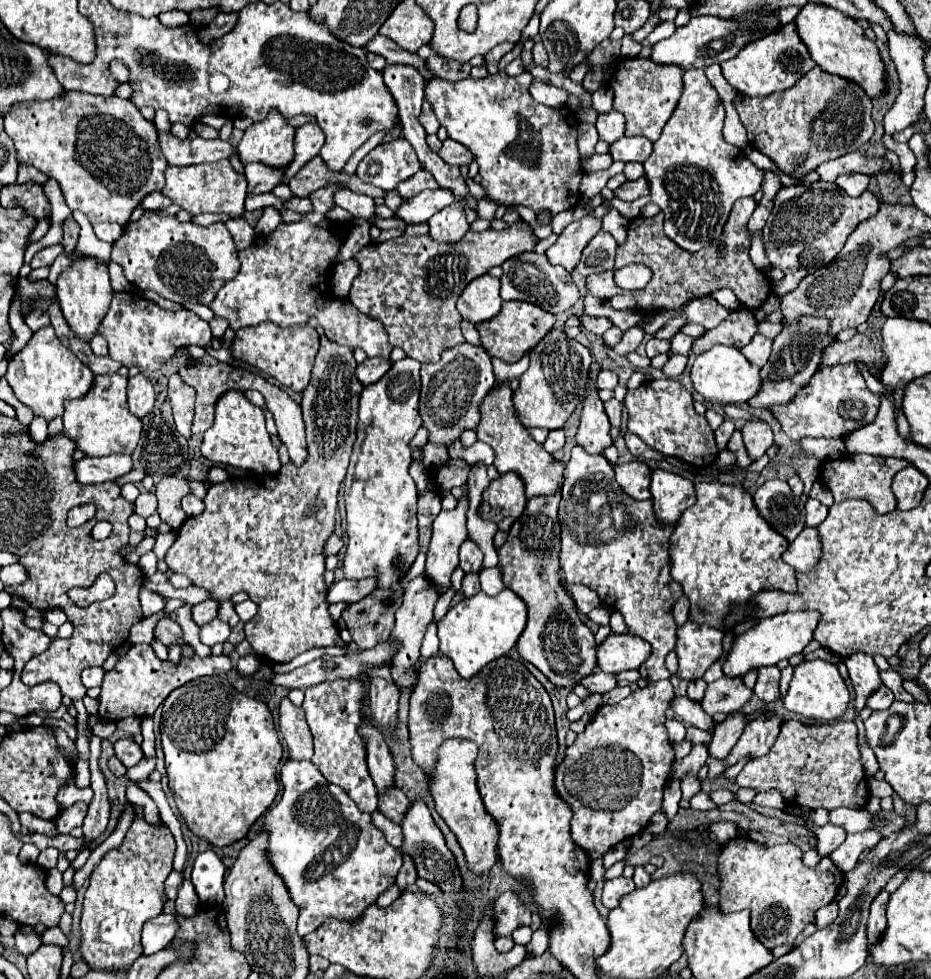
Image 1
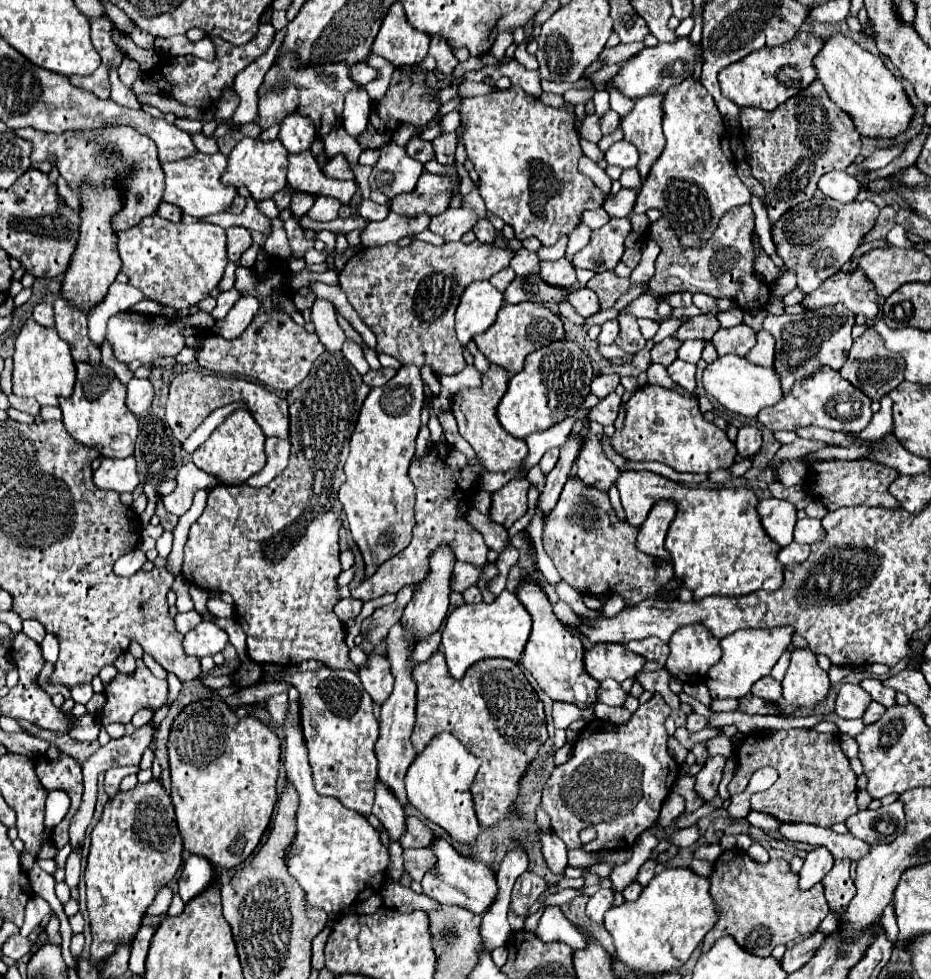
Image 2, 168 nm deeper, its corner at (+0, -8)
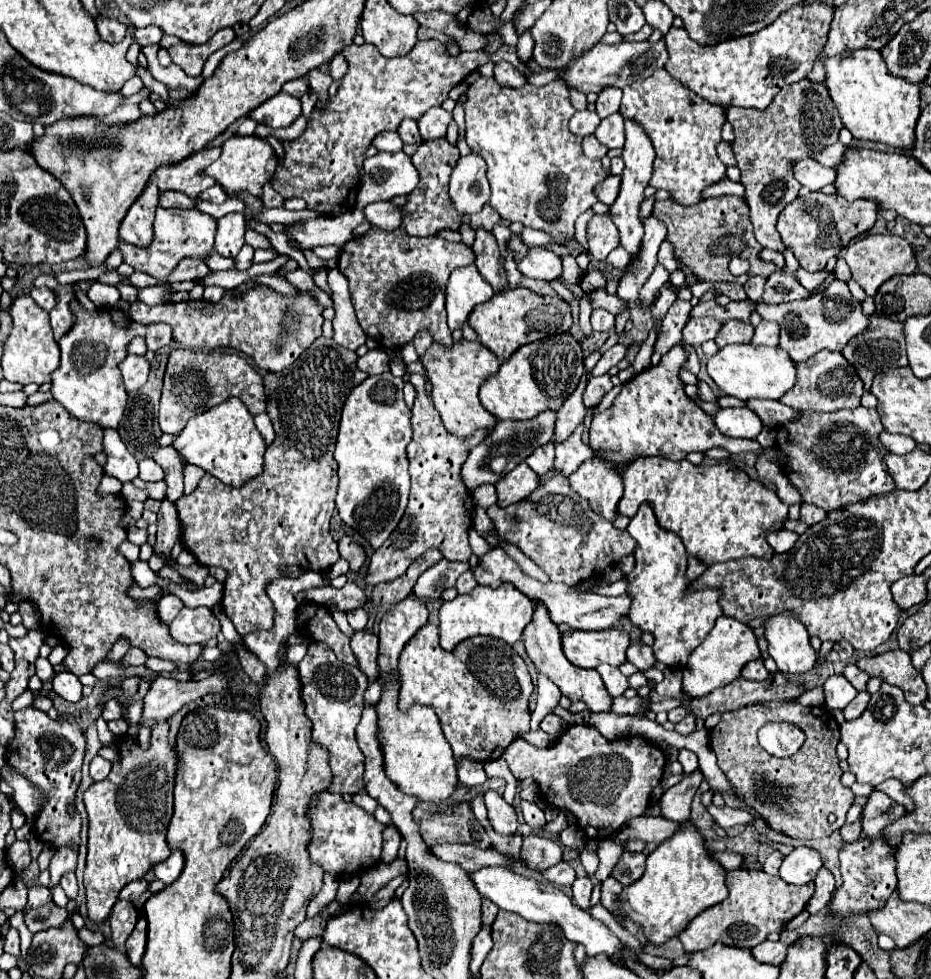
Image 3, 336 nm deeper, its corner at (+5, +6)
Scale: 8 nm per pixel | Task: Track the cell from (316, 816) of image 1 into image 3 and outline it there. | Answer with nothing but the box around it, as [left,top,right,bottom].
[306,791,384,879]

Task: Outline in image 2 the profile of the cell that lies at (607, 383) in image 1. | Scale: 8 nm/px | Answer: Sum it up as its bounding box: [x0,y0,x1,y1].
[591,373,619,399]

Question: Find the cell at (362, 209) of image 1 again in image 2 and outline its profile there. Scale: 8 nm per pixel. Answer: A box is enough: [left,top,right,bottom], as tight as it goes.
[309,197,341,221]

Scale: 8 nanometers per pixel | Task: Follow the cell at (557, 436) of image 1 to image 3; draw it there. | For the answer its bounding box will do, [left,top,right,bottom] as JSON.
[524,441,554,475]

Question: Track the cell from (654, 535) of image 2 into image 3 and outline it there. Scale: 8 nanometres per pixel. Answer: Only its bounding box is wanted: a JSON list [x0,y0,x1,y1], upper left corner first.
[628,503,722,667]

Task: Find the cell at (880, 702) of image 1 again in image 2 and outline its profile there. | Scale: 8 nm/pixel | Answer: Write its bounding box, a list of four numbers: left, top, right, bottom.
[861,701,885,725]

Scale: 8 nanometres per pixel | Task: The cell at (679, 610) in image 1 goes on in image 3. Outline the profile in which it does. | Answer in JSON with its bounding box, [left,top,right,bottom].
[686,557,704,581]

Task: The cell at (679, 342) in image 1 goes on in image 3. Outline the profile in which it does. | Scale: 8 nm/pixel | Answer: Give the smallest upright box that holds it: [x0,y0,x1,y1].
[682,317,722,347]

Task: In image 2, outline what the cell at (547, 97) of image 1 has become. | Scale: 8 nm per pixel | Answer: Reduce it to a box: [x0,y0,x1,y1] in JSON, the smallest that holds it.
[565,89,593,105]

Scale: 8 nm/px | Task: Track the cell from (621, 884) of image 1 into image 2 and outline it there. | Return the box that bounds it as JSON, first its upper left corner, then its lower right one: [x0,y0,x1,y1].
[585,889,613,923]

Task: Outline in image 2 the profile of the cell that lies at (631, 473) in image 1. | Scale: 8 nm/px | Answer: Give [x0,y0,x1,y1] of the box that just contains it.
[617,471,783,599]

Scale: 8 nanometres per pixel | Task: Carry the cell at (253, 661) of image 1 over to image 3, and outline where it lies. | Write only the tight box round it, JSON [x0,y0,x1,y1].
[146,657,178,673]

